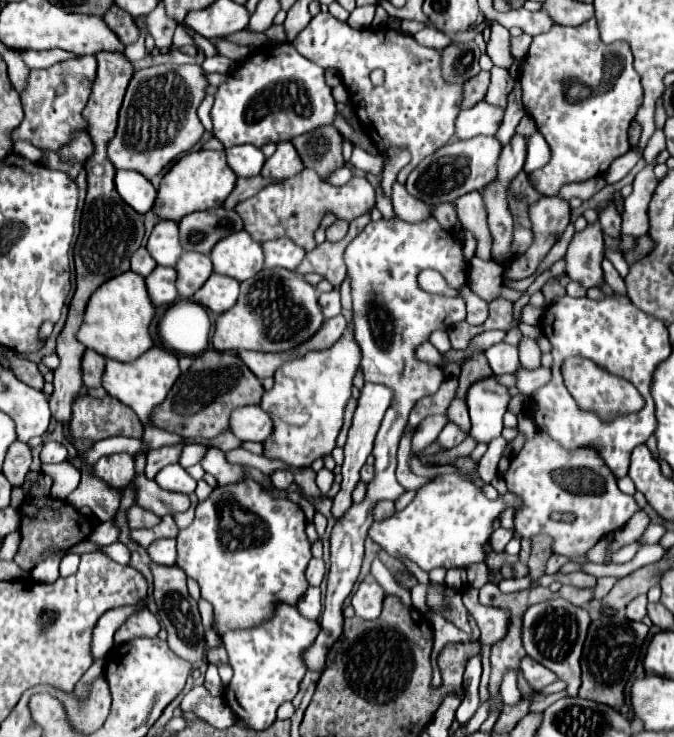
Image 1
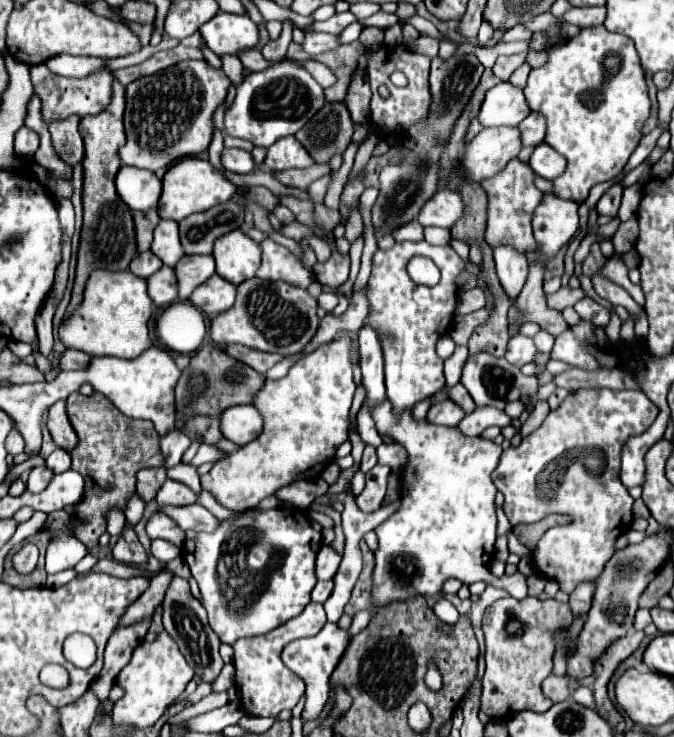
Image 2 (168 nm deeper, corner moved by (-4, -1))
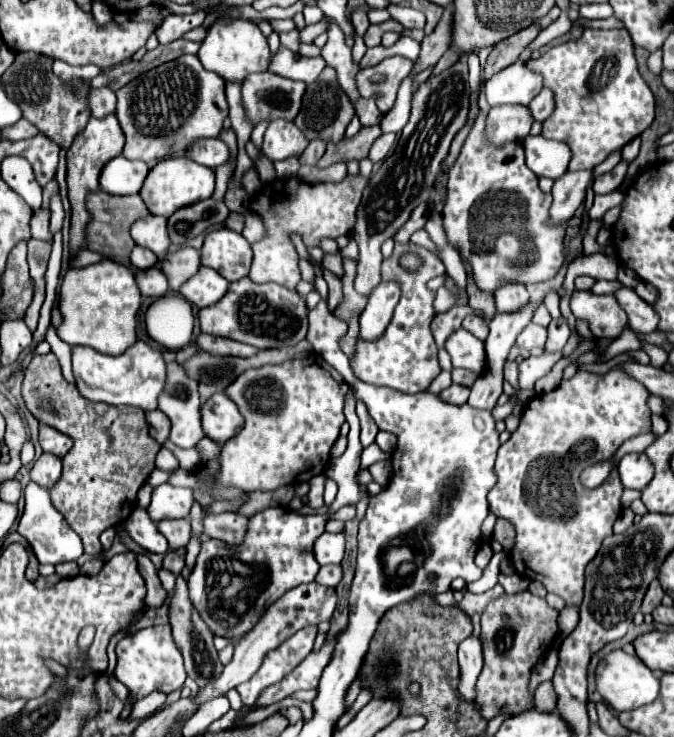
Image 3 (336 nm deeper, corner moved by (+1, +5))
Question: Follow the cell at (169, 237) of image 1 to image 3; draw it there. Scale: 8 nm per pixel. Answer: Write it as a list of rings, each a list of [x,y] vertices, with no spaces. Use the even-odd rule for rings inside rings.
[[[148,215],[144,219],[138,219],[130,227],[130,235],[136,245],[146,247],[154,251],[156,255],[164,255],[170,247],[168,231],[166,231],[166,217],[154,217]]]

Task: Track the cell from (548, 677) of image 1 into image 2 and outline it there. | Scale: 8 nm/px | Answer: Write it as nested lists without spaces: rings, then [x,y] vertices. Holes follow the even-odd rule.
[[[549,675],[543,683],[541,683],[541,687],[543,687],[543,693],[545,693],[545,697],[549,697],[551,701],[555,701],[555,703],[559,703],[559,701],[565,701],[567,697],[569,697],[569,677],[567,675]]]

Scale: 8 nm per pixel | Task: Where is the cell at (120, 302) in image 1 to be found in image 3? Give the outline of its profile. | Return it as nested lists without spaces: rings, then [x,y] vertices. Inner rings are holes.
[[[102,259],[82,269],[70,269],[60,287],[60,309],[64,323],[58,329],[58,337],[70,345],[88,345],[106,355],[122,355],[136,343],[140,291],[134,273],[124,265]]]

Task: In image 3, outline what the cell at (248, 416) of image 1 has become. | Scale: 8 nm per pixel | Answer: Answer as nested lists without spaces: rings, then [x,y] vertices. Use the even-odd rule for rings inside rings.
[[[214,393],[200,407],[200,419],[206,437],[212,437],[216,443],[226,443],[244,427],[244,417],[224,393]]]

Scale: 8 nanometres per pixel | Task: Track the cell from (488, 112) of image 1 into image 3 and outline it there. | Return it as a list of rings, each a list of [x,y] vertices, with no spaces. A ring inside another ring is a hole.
[[[516,61],[486,81],[486,99],[490,105],[528,105],[542,85],[540,75],[528,69],[526,61]]]

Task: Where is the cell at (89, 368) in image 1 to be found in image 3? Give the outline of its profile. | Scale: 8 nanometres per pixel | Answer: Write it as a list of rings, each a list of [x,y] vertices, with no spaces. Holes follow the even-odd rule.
[[[54,353],[34,355],[24,373],[22,397],[40,423],[58,429],[74,441],[74,447],[62,459],[62,477],[50,489],[50,499],[68,525],[80,535],[84,553],[98,555],[100,533],[124,523],[136,509],[136,493],[152,473],[156,453],[160,451],[160,445],[148,435],[144,411],[92,403],[80,397],[78,389],[62,377]]]

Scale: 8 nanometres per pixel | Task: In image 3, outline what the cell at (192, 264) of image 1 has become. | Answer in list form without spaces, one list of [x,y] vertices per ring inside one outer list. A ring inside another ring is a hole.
[[[180,247],[174,253],[166,253],[160,261],[160,269],[164,271],[170,289],[178,291],[182,283],[186,283],[200,269],[200,253],[194,247]]]

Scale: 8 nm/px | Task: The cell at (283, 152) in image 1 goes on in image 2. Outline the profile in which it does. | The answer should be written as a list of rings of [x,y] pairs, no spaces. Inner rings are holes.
[[[283,137],[269,147],[267,159],[263,161],[263,165],[269,171],[283,171],[293,167],[303,169],[303,167],[311,167],[313,159],[295,137]]]

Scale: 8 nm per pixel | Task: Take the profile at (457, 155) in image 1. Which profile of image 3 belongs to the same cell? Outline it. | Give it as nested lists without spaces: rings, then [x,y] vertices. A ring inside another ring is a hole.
[[[500,105],[492,107],[486,121],[486,135],[494,145],[504,145],[508,141],[524,139],[530,133],[534,119],[528,107],[520,105]]]

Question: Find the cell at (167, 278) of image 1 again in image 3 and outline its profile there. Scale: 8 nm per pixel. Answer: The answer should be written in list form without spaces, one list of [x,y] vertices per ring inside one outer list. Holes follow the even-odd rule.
[[[152,267],[152,269],[146,269],[146,271],[136,271],[134,277],[136,277],[138,289],[144,297],[158,299],[158,297],[168,293],[168,281],[158,267]]]

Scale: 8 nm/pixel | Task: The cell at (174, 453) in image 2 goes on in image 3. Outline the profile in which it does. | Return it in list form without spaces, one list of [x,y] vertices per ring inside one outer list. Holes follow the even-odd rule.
[[[156,409],[156,411],[146,413],[146,421],[150,427],[150,435],[162,445],[170,433],[170,419],[160,409]]]

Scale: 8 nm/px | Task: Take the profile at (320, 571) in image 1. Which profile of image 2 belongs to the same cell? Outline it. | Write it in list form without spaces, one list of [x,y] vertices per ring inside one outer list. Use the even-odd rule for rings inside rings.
[[[321,547],[321,551],[317,553],[317,561],[315,561],[315,575],[319,581],[329,581],[333,579],[333,575],[337,573],[337,567],[341,563],[341,555],[337,555],[331,547]]]

